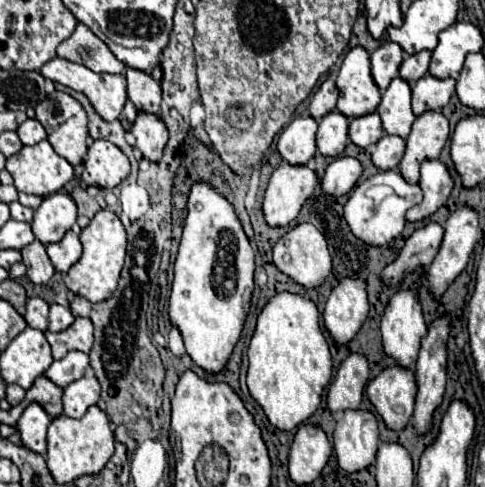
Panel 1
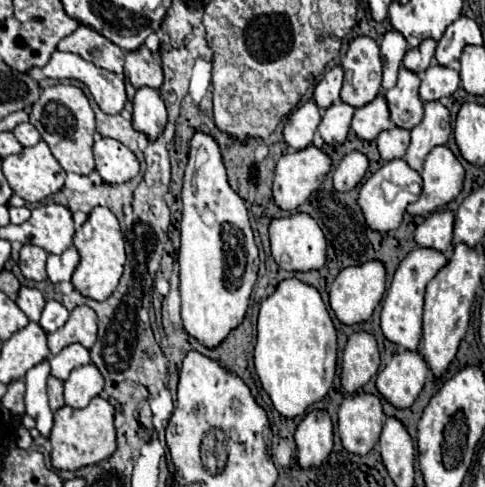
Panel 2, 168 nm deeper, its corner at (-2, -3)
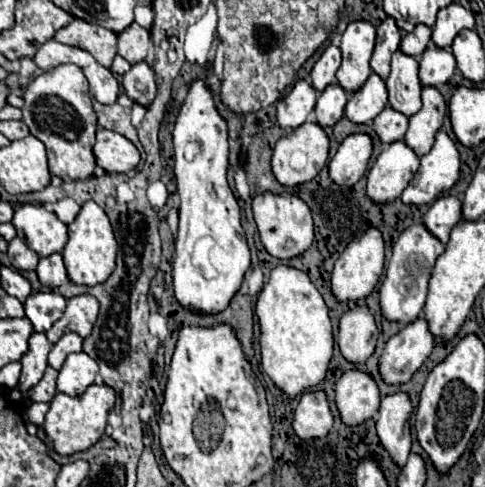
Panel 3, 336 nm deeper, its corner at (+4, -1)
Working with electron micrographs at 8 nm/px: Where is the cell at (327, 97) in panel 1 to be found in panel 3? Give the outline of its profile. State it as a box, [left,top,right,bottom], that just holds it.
[311,46,341,92]

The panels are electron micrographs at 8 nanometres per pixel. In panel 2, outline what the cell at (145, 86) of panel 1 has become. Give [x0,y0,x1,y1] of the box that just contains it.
[125,46,163,88]

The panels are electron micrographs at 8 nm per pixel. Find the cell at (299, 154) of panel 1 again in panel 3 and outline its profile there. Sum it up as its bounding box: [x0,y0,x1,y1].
[277,80,317,130]

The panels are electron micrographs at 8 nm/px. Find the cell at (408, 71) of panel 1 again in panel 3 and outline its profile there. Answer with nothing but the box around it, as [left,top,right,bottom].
[399,24,431,58]

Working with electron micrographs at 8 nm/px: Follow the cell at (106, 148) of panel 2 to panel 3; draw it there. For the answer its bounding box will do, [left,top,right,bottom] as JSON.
[93,128,139,174]

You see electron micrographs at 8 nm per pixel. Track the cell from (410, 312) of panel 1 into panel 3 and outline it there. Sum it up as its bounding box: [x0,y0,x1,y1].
[381,224,445,324]

